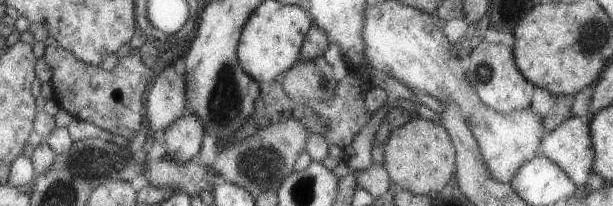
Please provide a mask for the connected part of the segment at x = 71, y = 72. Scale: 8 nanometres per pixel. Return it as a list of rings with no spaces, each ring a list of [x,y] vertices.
[[[56,44],[46,45],[44,60],[53,71],[50,85],[60,109],[76,119],[127,139],[145,129],[145,99],[154,71],[142,63],[140,49],[131,49],[110,71],[85,63]]]

